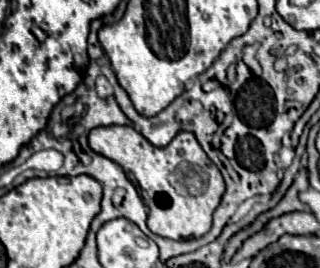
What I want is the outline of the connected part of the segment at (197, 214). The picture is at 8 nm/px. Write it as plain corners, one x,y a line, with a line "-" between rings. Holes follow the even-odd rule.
110,125
110,127
92,129
88,133
88,143
96,153
116,161
124,169
126,177
134,183
144,205
148,207
146,223
152,233
156,233
160,237
168,237
168,239
178,239
178,241
190,239
190,237
202,237
204,233
208,233
208,229
212,225
212,213
220,205
220,199
224,195
224,179
222,179
218,167
208,159
208,155
196,141
194,133
180,131
174,137
174,141
170,141
166,147
154,147
134,127
-
204,155
206,155
206,161
204,161
-
180,161
192,161
192,163
200,165
202,169
206,169
206,173
208,173
206,193
196,195
196,197
190,197
190,195
182,197
174,191
174,187
168,183
168,175
172,173
172,169
176,169
176,165

